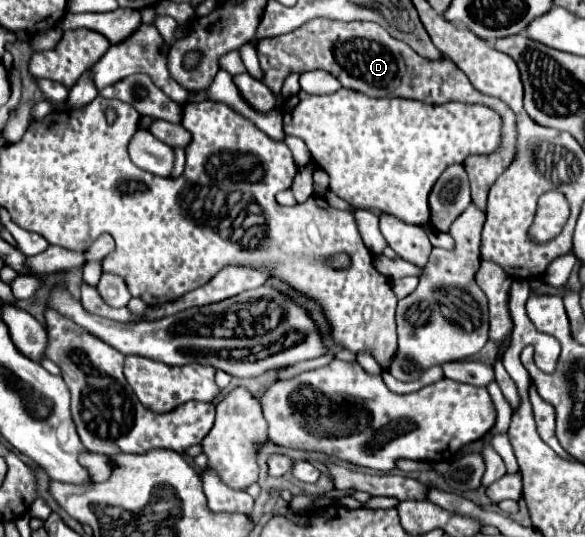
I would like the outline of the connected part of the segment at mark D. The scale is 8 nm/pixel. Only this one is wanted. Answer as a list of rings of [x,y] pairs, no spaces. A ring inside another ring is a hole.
[[[313,19],[301,25],[299,29],[263,39],[257,45],[259,65],[263,69],[263,83],[275,93],[277,107],[283,105],[281,87],[287,75],[305,73],[313,69],[325,69],[341,81],[343,87],[359,91],[367,97],[403,97],[417,99],[429,105],[441,105],[449,101],[461,103],[483,103],[495,109],[503,117],[503,143],[491,155],[471,155],[467,157],[465,171],[471,181],[471,197],[479,209],[487,205],[487,193],[495,179],[515,161],[517,157],[517,127],[515,113],[501,99],[479,93],[467,79],[467,75],[449,59],[429,61],[419,57],[409,45],[393,39],[381,25],[369,21],[333,21],[333,19]]]

